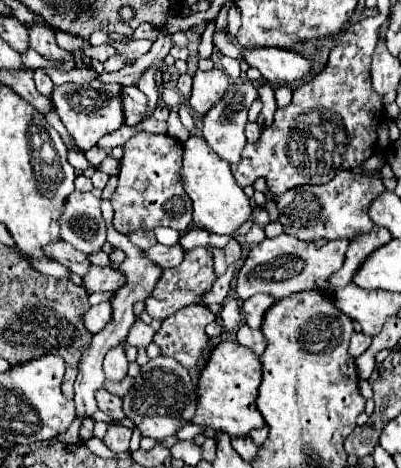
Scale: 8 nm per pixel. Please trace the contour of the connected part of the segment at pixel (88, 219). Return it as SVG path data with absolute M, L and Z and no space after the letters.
M72 193L60 217L60 237L78 251L94 255L106 243L106 223L100 211L100 199L92 193Z

